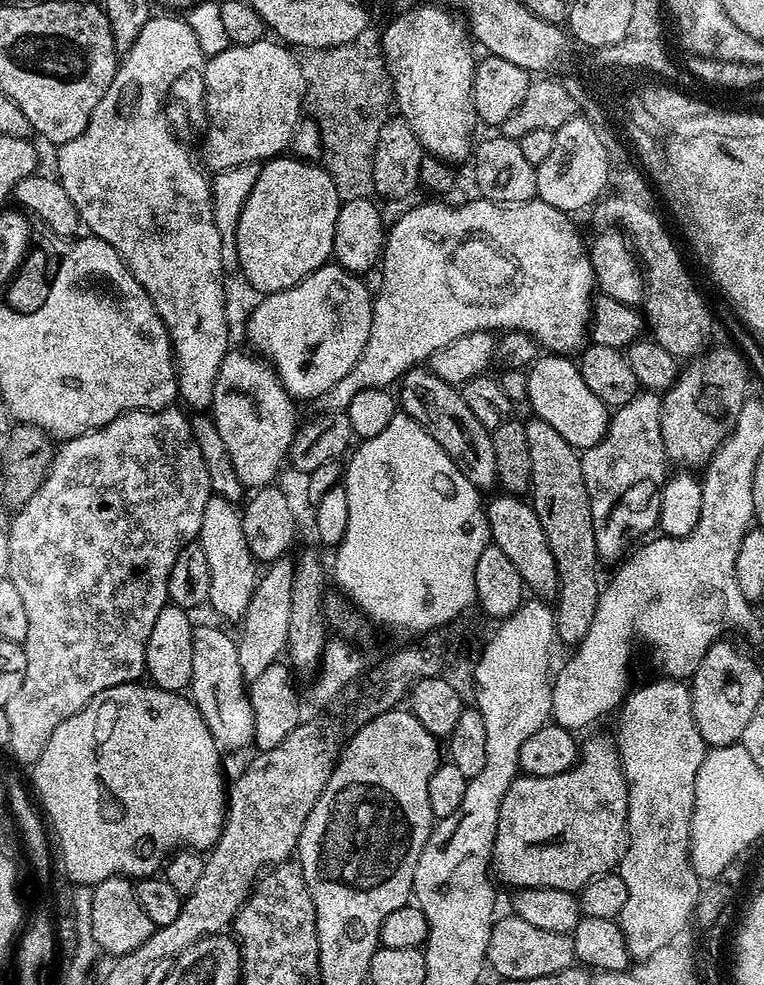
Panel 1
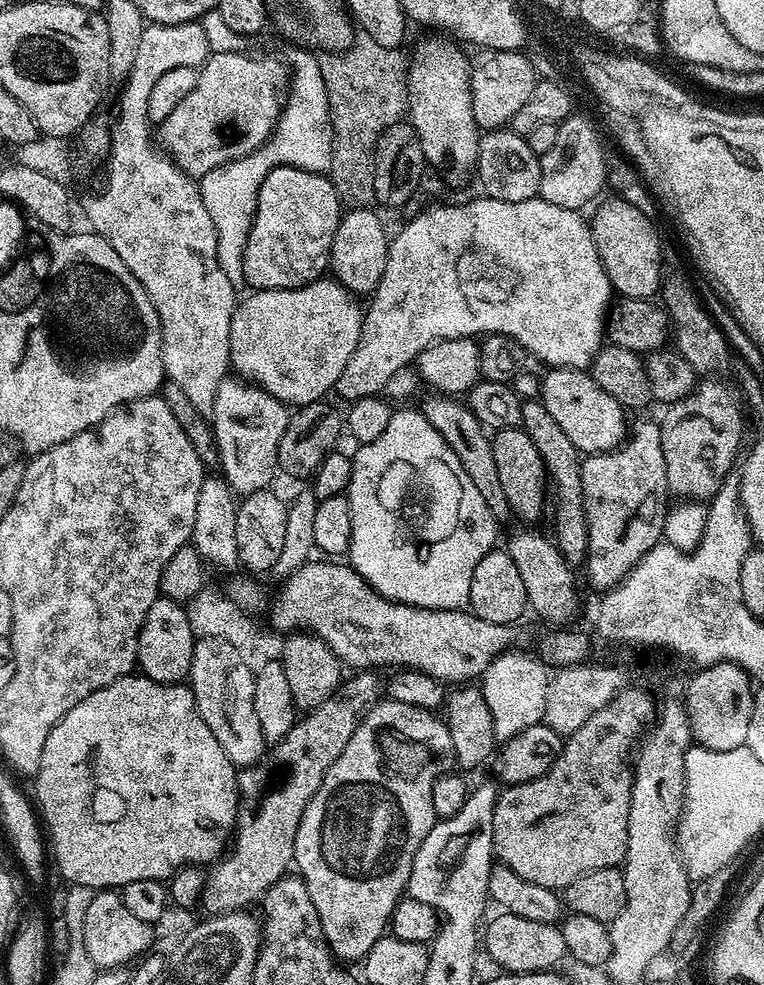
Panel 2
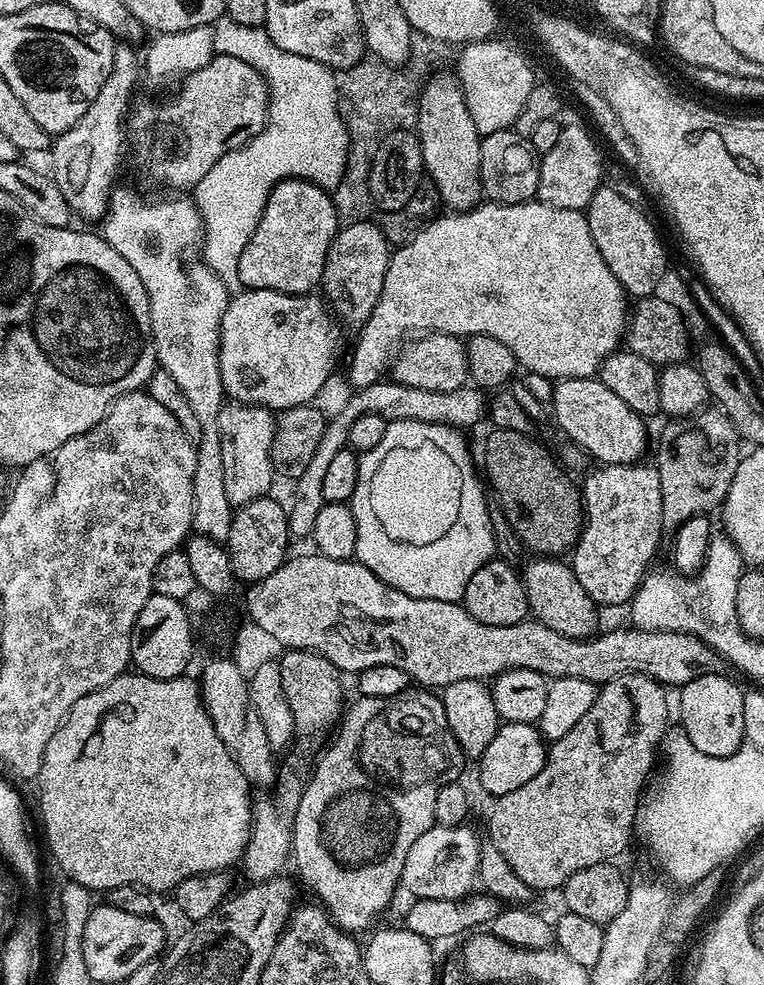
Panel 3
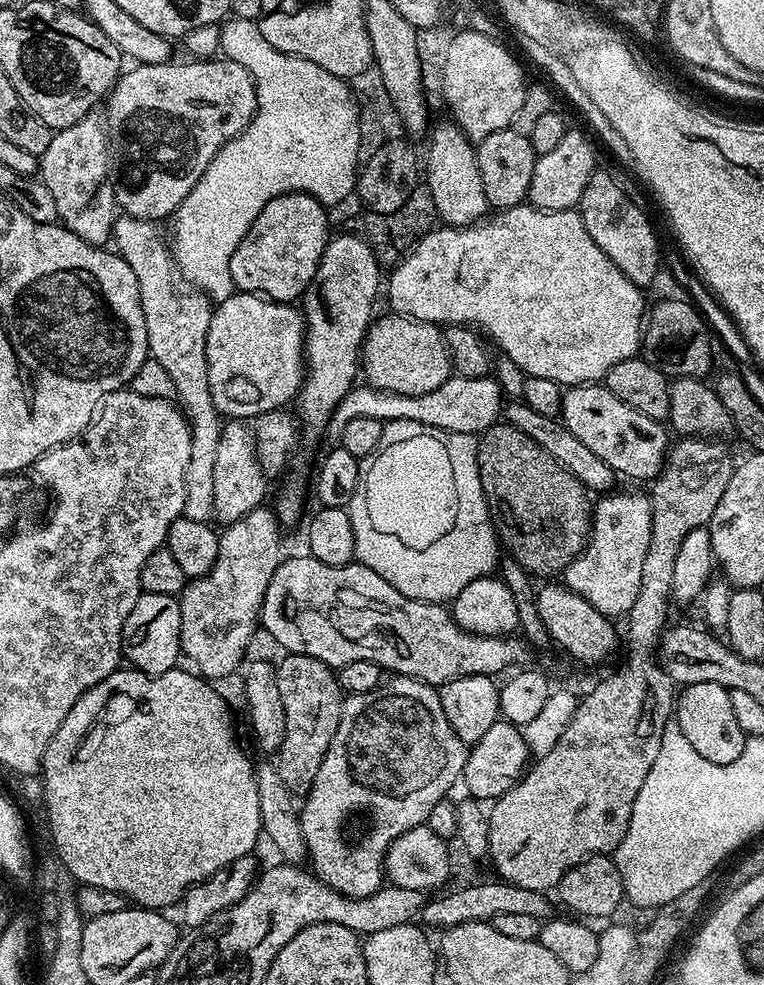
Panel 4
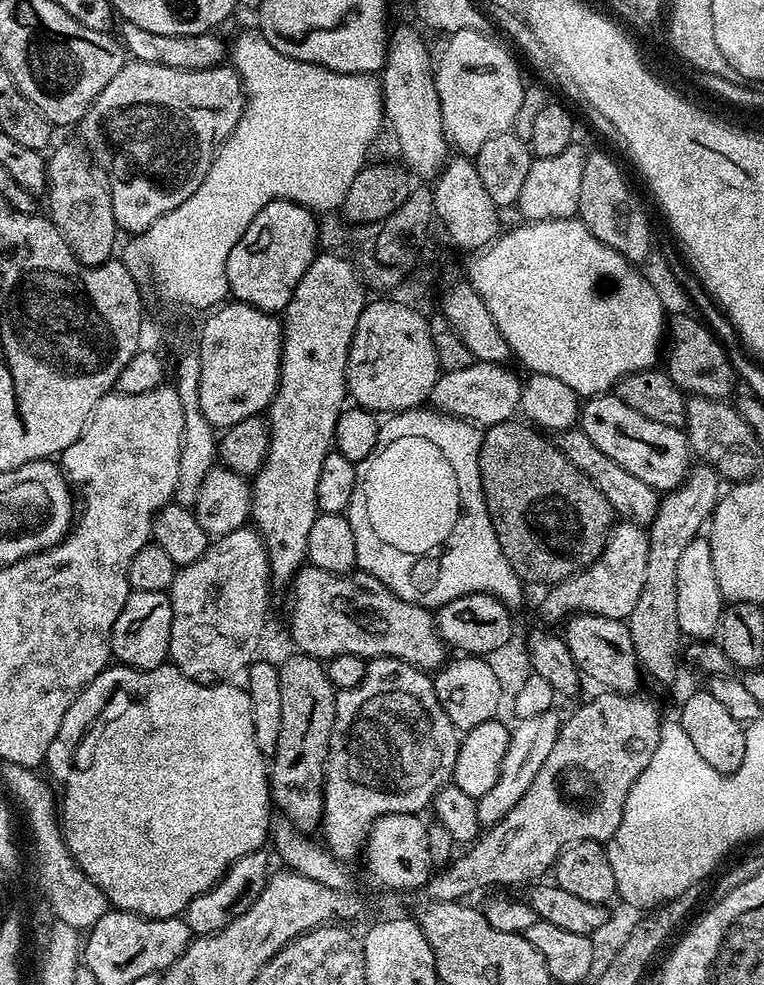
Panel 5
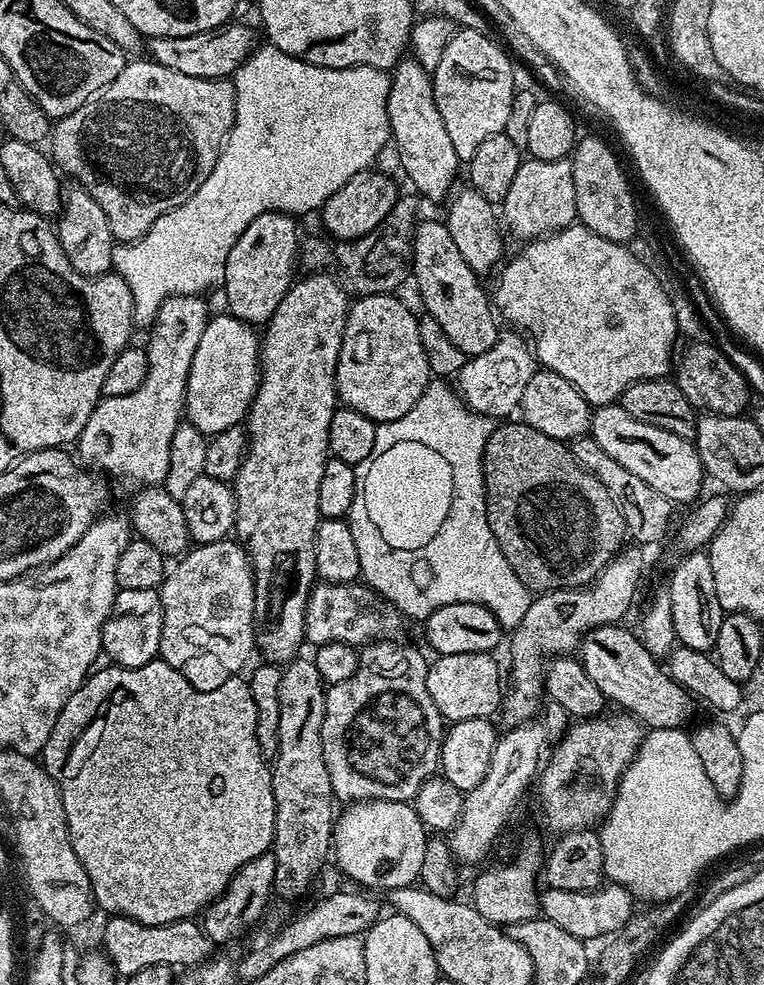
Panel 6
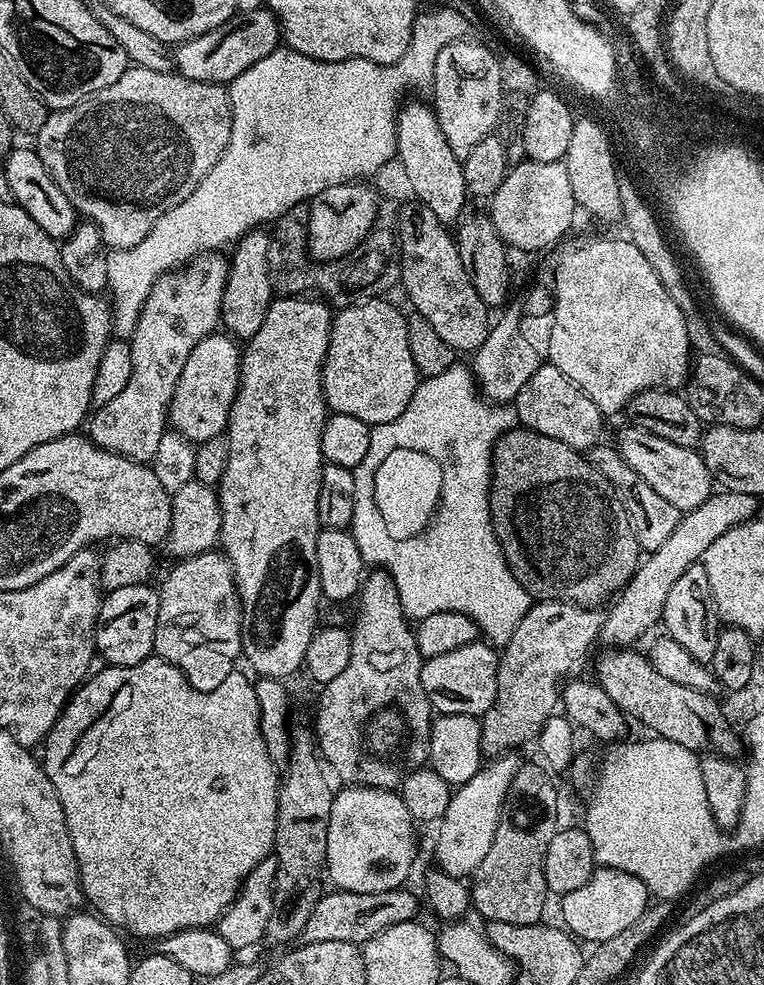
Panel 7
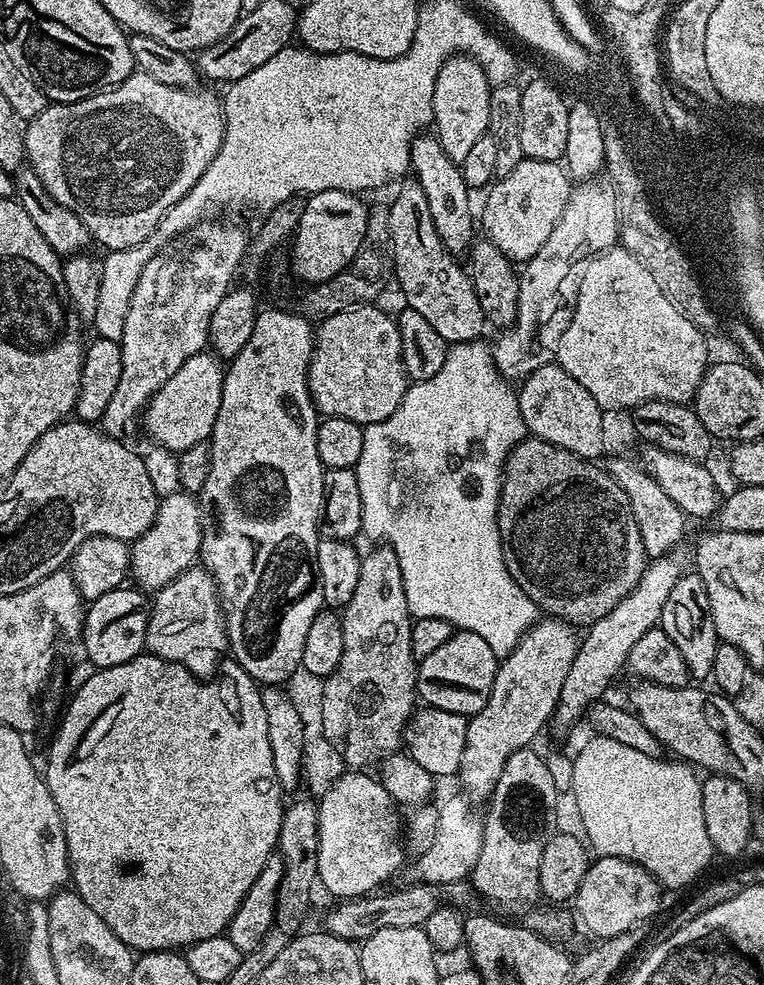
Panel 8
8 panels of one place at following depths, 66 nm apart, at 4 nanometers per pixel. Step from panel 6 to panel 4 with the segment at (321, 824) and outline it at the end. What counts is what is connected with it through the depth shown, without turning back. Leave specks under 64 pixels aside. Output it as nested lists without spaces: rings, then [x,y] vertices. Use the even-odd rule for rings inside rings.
[[[288,654],[284,660],[276,664],[278,678],[278,694],[282,697],[282,707],[286,713],[286,738],[282,738],[282,746],[274,754],[274,765],[278,778],[292,794],[307,794],[312,789],[314,778],[318,778],[318,770],[326,758],[326,750],[330,750],[330,742],[334,734],[338,734],[338,722],[342,722],[342,706],[345,693],[341,692],[336,681],[336,672],[326,662],[318,662],[318,658],[310,658],[302,654]]]

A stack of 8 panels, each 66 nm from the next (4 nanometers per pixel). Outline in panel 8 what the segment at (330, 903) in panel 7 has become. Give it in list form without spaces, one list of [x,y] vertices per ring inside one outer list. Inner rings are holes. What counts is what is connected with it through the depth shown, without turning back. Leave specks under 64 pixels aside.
[[[459,880],[453,884],[425,884],[423,882],[414,882],[410,888],[404,888],[401,892],[384,892],[388,890],[380,890],[375,894],[366,896],[358,896],[355,898],[344,898],[336,904],[328,912],[322,924],[323,931],[334,934],[343,940],[351,940],[353,942],[363,942],[366,938],[370,938],[370,934],[374,934],[378,930],[386,930],[390,926],[402,926],[403,928],[419,928],[424,926],[427,919],[430,918],[441,905],[452,905],[461,910],[468,910],[475,900],[478,900],[478,893],[472,887],[468,880]]]

